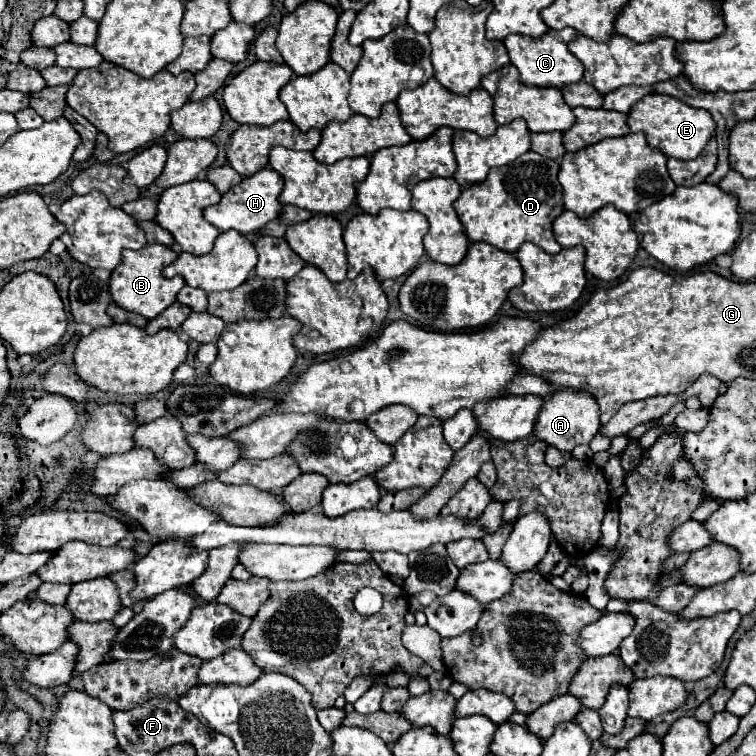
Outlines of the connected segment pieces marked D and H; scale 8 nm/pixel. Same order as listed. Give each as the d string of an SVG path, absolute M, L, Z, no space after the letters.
M532 150L526 152L522 158L506 164L506 166L490 170L484 182L478 182L478 184L464 188L460 198L456 200L454 208L456 208L456 214L464 226L464 232L466 232L470 242L488 242L488 244L496 246L498 250L512 252L512 254L524 242L532 242L532 244L540 246L546 254L556 254L558 250L562 250L552 234L552 222L564 210L562 188L558 186L558 162L544 158L544 156L538 156Z
M262 168L254 176L242 178L240 184L232 186L226 194L222 194L218 204L204 208L204 218L218 230L236 230L244 236L252 236L260 228L264 228L270 220L278 218L278 212L282 210L282 204L278 202L282 184L284 180L272 168Z

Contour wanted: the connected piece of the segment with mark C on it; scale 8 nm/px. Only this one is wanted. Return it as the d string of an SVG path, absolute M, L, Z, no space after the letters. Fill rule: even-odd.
M562 28L562 30L548 30L540 38L524 36L524 34L510 34L504 40L504 46L508 50L510 62L518 68L520 80L530 86L554 86L562 88L564 84L578 82L584 76L584 66L574 54L568 50L568 42L574 40L578 32L574 28Z

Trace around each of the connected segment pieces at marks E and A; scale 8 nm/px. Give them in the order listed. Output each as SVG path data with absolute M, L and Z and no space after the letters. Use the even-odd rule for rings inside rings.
M650 94L638 100L630 108L626 124L630 132L644 132L650 148L660 150L668 158L682 158L682 160L696 158L716 130L716 124L706 110L690 108L682 100L664 94Z
M554 392L552 396L544 398L544 406L536 418L532 434L540 442L546 442L546 446L558 448L560 452L572 452L572 448L578 444L590 444L598 428L598 404L594 404L586 392Z

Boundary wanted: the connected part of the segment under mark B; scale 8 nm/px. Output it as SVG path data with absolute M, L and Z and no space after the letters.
M148 244L140 250L124 250L122 252L122 262L112 270L110 276L110 296L112 300L120 306L126 308L128 312L140 314L146 320L152 320L158 316L162 310L166 310L170 304L176 302L178 290L184 286L182 278L164 278L162 268L172 264L172 260L178 254L170 248L162 248L162 244Z

